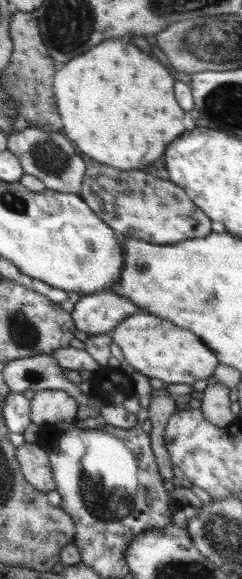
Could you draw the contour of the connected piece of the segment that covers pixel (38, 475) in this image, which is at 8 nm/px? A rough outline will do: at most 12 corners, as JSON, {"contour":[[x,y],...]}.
{"contour":[[36,443],[19,446],[22,474],[34,487],[57,490],[49,457]]}

